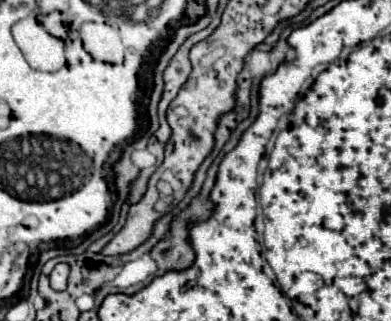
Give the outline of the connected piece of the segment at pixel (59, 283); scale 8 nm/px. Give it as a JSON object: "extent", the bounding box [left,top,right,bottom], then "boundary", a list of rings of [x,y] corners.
{"extent":[50,263,70,291],"boundary":[[[64,263],[56,265],[54,271],[52,271],[52,275],[50,275],[50,285],[52,285],[52,289],[64,291],[64,289],[66,289],[66,283],[68,283],[68,273],[70,273],[70,267],[68,267],[68,265],[64,265]]]}

